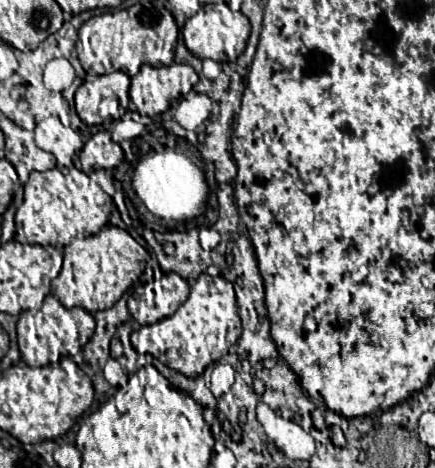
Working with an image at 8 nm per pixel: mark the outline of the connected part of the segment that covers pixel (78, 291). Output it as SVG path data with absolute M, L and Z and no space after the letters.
M105 226L99 234L87 238L75 238L63 252L63 268L51 282L51 294L65 308L85 308L87 312L99 312L111 308L126 290L143 274L147 251L129 236L127 230L117 226Z

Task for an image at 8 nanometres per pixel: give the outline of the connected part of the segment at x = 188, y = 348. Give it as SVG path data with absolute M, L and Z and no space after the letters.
M201 274L191 286L187 302L169 318L155 324L141 326L131 334L131 344L140 354L151 354L165 366L181 372L187 378L203 374L203 370L217 362L229 346L241 336L241 320L237 314L233 286L223 276Z

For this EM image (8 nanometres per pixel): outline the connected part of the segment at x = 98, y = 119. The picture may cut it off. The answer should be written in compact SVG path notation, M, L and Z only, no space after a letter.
M111 72L85 80L74 96L75 110L89 126L117 120L129 106L129 76Z

